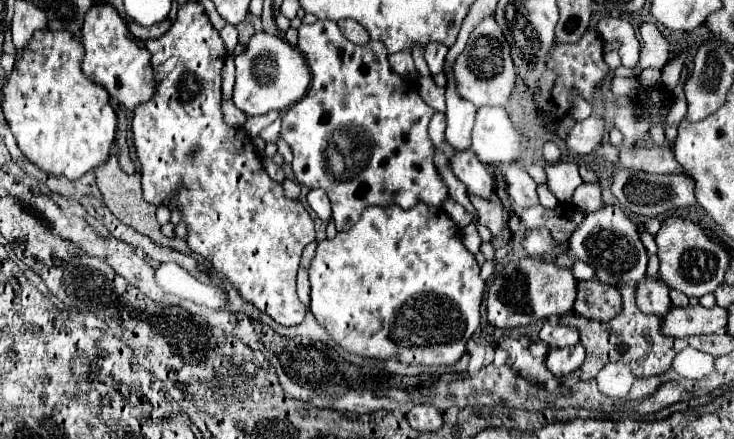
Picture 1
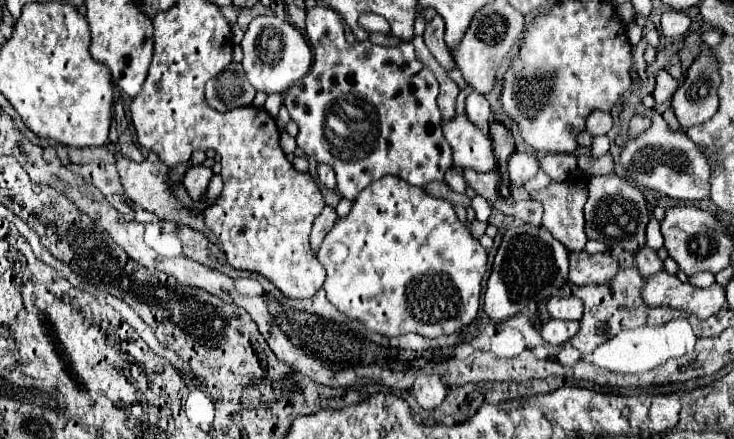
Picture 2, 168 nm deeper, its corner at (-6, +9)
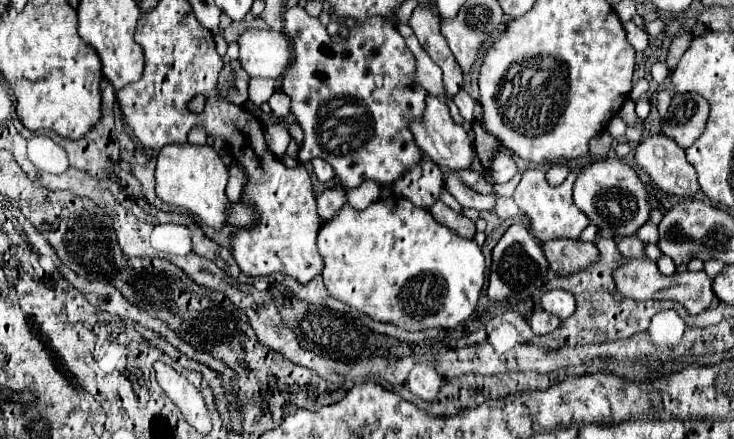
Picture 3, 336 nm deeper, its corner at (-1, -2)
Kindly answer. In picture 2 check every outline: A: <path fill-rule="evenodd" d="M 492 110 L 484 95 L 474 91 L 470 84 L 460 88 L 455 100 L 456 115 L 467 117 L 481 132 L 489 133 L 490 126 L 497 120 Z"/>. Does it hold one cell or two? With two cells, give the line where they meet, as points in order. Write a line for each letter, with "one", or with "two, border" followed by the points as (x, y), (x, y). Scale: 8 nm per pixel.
A: two, border (473, 91), (465, 98), (465, 114), (467, 116)

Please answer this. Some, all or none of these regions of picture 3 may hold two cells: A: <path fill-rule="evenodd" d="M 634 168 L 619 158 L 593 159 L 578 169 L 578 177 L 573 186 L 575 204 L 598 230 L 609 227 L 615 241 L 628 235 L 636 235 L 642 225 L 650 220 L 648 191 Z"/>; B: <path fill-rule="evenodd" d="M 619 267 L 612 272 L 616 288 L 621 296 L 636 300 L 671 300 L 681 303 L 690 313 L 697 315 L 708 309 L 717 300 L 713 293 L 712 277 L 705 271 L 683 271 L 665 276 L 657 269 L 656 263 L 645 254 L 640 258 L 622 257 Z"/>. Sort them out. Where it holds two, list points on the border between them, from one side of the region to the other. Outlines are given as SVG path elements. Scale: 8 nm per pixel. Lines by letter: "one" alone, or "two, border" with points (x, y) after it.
A: one
B: one

